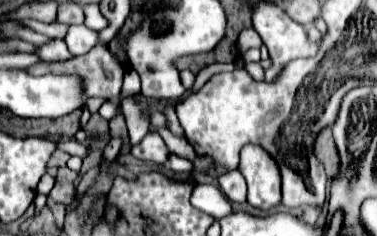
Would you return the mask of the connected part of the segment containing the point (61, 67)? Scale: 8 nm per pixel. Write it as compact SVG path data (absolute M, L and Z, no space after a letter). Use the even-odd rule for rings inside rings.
M94 48L90 54L74 56L70 62L40 62L28 68L34 76L44 74L68 74L82 80L84 98L100 96L106 100L118 100L124 76L124 64L106 48Z

